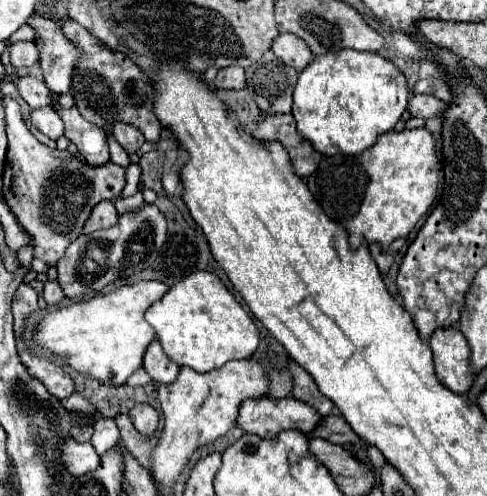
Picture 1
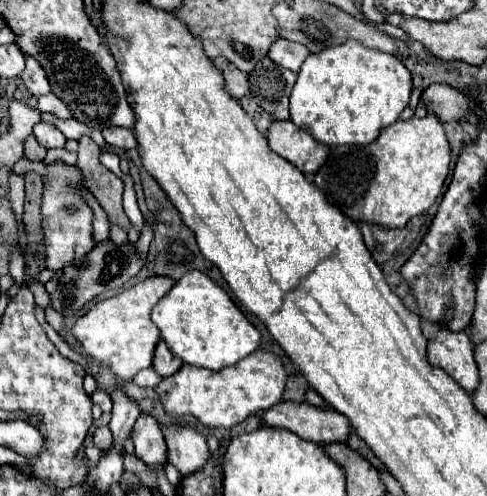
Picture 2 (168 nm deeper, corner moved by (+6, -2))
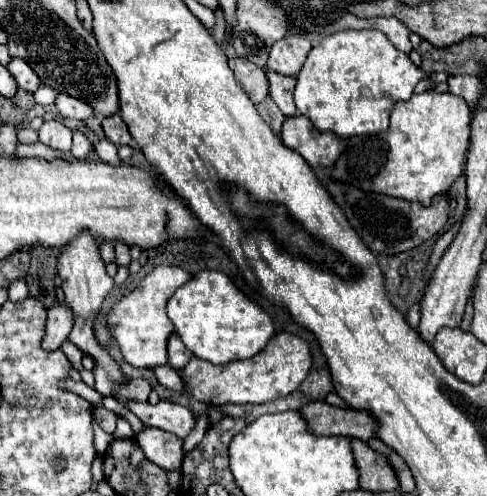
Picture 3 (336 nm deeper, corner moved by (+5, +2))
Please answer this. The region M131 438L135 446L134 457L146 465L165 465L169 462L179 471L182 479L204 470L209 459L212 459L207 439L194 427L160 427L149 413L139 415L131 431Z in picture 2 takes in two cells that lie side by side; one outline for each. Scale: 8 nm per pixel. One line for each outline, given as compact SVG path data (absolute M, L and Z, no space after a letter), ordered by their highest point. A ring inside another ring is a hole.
M149 413L139 415L131 431L134 457L146 465L165 465L168 462L167 443L162 427Z
M162 427L167 443L168 462L175 466L182 479L204 470L212 459L207 439L194 427Z

